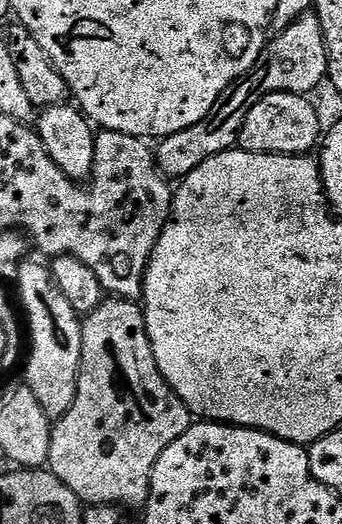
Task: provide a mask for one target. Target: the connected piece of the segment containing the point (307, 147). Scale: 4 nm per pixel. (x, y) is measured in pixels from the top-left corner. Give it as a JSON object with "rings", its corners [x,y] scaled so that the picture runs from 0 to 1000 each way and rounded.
{"rings":[[[816,174],[754,193],[754,200],[719,216],[719,231],[708,231],[699,286],[757,296],[901,296],[921,290],[942,265],[942,242],[936,250],[936,219],[906,191],[901,181]]]}

